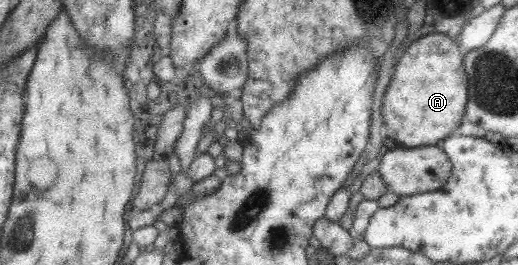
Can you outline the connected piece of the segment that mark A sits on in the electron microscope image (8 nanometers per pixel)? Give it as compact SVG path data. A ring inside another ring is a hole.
M434 32L414 38L397 59L394 75L382 101L382 123L386 127L384 137L390 137L406 148L435 145L450 133L455 133L462 119L467 102L467 75L464 73L463 56L459 53L457 39Z

